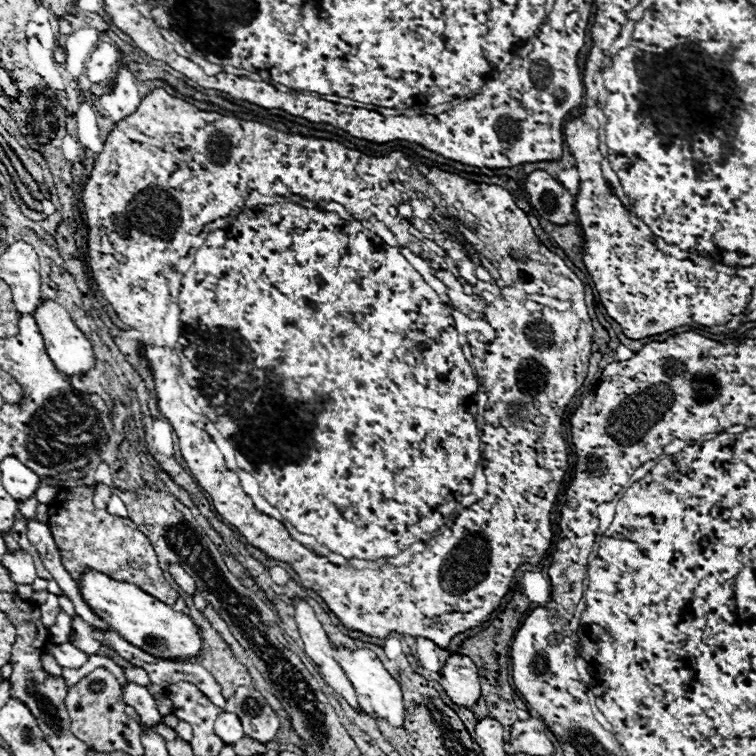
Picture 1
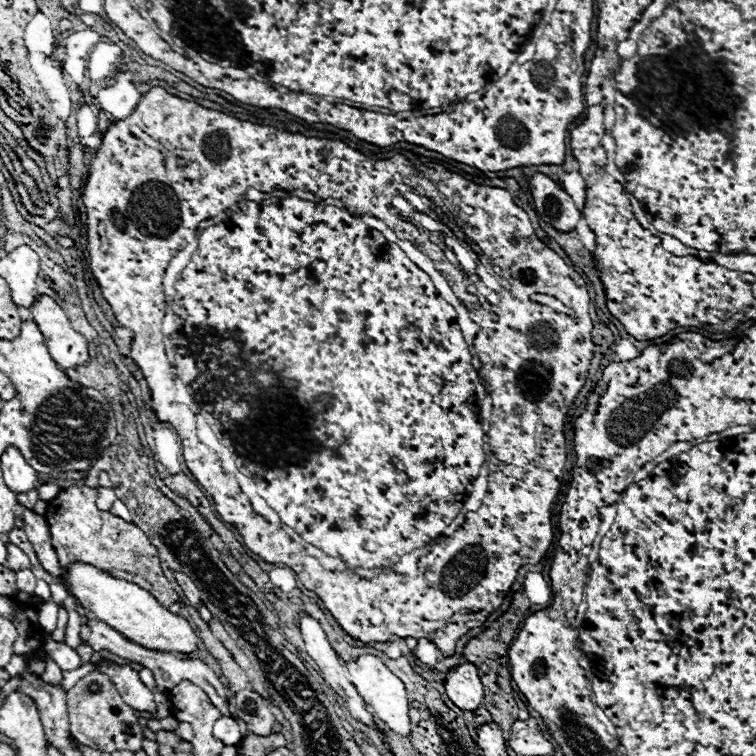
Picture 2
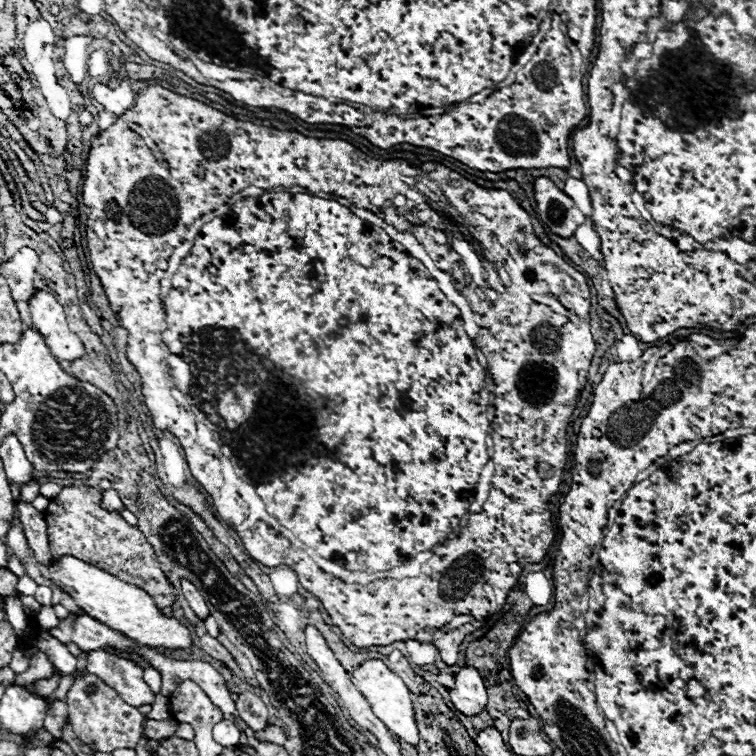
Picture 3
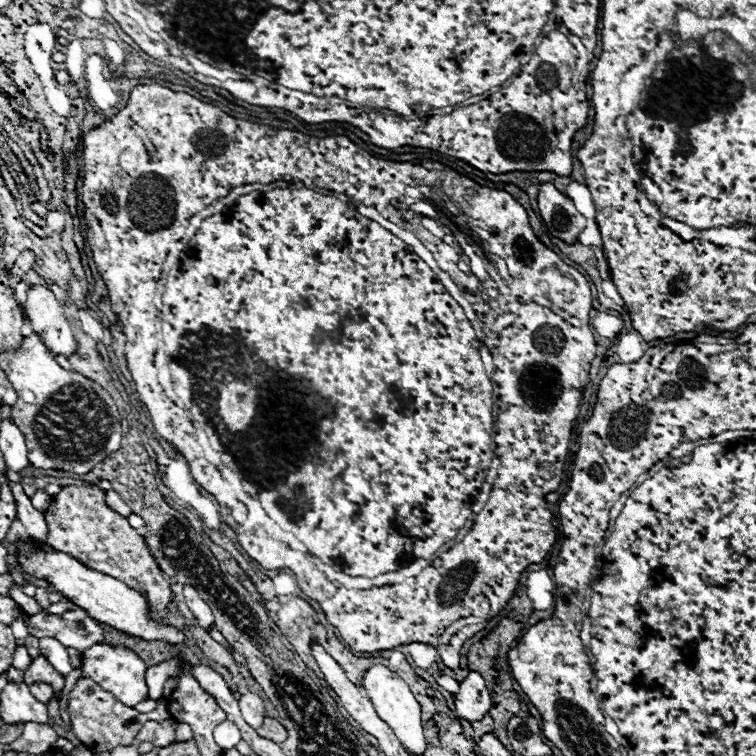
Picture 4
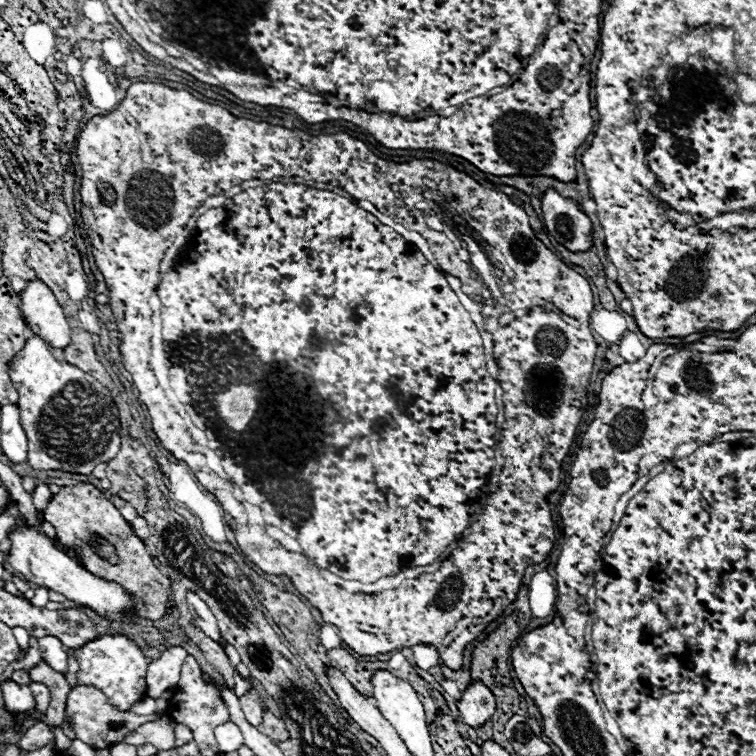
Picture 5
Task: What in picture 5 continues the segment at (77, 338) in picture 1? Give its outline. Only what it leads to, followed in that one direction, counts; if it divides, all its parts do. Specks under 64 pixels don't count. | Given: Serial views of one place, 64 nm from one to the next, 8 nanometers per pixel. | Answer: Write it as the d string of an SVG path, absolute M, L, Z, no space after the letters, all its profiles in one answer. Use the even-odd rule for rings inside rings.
M28 282L28 288L20 294L20 308L24 312L26 324L52 348L68 348L72 342L72 330L56 302L52 290L40 282Z

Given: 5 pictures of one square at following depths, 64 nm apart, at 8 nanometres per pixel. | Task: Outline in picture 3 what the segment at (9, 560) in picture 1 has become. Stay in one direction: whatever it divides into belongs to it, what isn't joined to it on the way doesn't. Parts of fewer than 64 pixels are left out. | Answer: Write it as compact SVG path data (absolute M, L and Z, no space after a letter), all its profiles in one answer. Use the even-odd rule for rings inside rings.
M24 574L24 576L18 578L18 592L24 594L24 596L34 596L36 586L38 586L38 584L36 584L28 574Z

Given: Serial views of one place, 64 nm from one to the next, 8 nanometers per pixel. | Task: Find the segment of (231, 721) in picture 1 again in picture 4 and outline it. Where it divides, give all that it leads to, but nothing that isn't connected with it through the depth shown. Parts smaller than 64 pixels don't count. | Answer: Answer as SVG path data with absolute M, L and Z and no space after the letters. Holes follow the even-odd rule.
M224 720L214 728L214 740L216 740L216 744L220 744L222 750L230 750L242 740L242 736L240 736L240 730L236 728L236 724L232 724L230 720Z

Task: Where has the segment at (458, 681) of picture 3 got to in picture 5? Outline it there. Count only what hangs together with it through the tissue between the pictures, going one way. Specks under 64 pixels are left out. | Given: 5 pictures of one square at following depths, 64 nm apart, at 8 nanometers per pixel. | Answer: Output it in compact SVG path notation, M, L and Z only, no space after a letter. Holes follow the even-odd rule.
M472 680L468 684L468 688L462 692L462 698L458 700L456 706L458 706L460 718L472 728L482 726L496 712L494 694L480 680Z

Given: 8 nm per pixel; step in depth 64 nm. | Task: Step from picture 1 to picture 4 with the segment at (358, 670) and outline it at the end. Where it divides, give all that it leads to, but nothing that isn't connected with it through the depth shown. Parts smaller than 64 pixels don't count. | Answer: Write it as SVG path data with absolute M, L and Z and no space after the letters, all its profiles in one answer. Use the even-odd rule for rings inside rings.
M376 664L364 672L360 688L368 694L376 714L394 730L396 738L404 744L404 748L408 748L414 754L422 754L426 750L426 740L424 740L424 732L422 732L422 722L420 722L420 704L412 696L408 684L398 674L388 670L386 666Z

